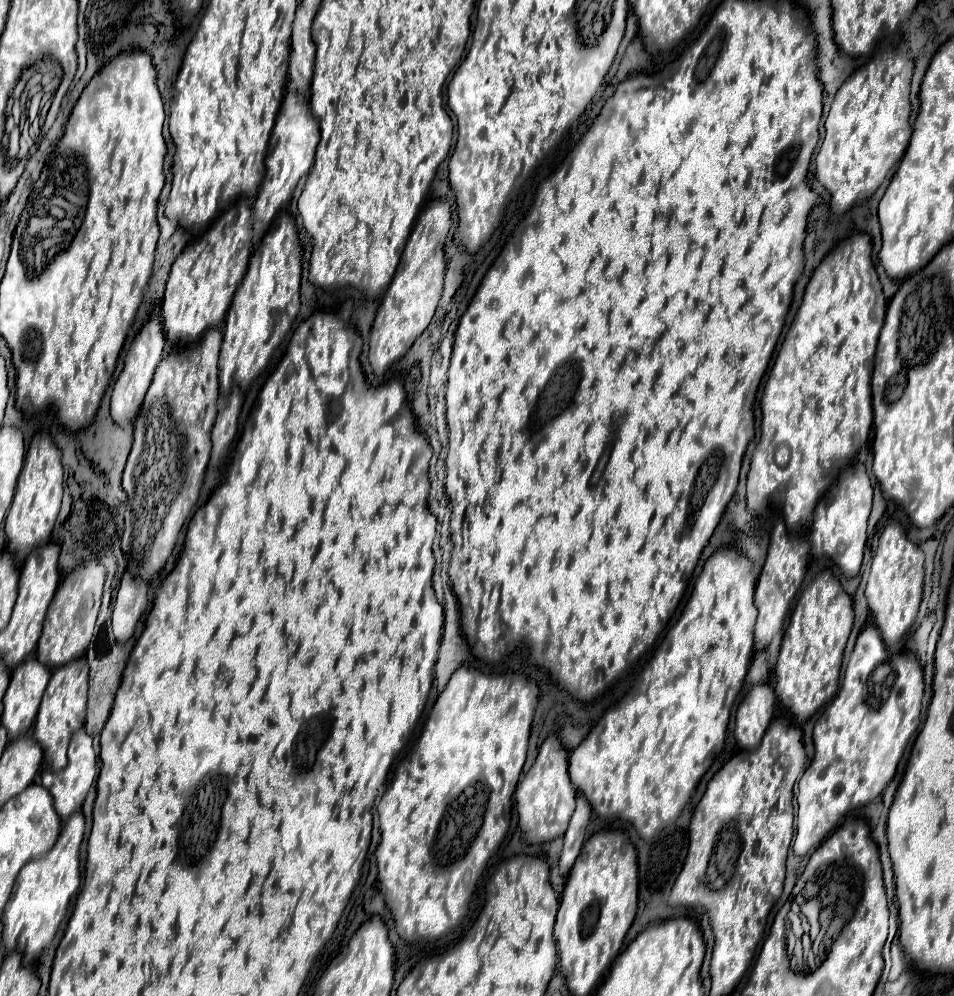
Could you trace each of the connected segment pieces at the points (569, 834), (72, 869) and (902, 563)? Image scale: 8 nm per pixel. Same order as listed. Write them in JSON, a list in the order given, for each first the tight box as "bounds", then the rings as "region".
[{"bounds":[559,796,591,874],"region":[[[579,796],[579,798],[577,798],[575,814],[571,816],[569,828],[567,828],[567,832],[565,832],[565,846],[563,846],[561,860],[559,860],[563,874],[567,874],[567,872],[571,870],[575,858],[579,856],[579,850],[581,850],[583,840],[585,840],[585,828],[587,828],[589,816],[591,816],[591,806],[589,806],[589,802],[585,800],[585,796]]]},{"bounds":[2,812,83,964],"region":[[[75,812],[69,820],[63,822],[55,846],[45,856],[27,862],[17,876],[15,888],[4,908],[2,944],[9,952],[19,950],[25,956],[25,964],[33,962],[49,946],[67,912],[71,896],[79,888],[79,846],[83,832],[83,814]]]},{"bounds":[865,522,925,646],"region":[[[891,522],[879,536],[879,548],[873,556],[865,596],[869,602],[871,616],[875,618],[875,624],[889,646],[895,644],[911,628],[917,616],[923,594],[923,560],[925,556],[921,548],[907,540],[903,528],[897,522]]]}]

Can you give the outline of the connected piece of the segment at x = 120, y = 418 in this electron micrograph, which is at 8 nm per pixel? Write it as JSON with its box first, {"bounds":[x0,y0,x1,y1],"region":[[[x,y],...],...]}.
{"bounds":[111,312,165,424],"region":[[[153,312],[151,318],[145,322],[145,326],[141,328],[141,332],[137,334],[137,338],[133,340],[129,352],[125,354],[125,366],[123,366],[123,372],[121,376],[117,378],[115,382],[115,388],[113,388],[113,394],[111,394],[111,416],[117,424],[127,424],[129,420],[133,420],[139,412],[139,406],[145,398],[145,392],[151,384],[151,378],[153,378],[153,372],[155,372],[155,366],[159,364],[161,360],[161,354],[163,354],[163,348],[165,348],[165,332],[161,328],[161,316],[159,312]]]}

